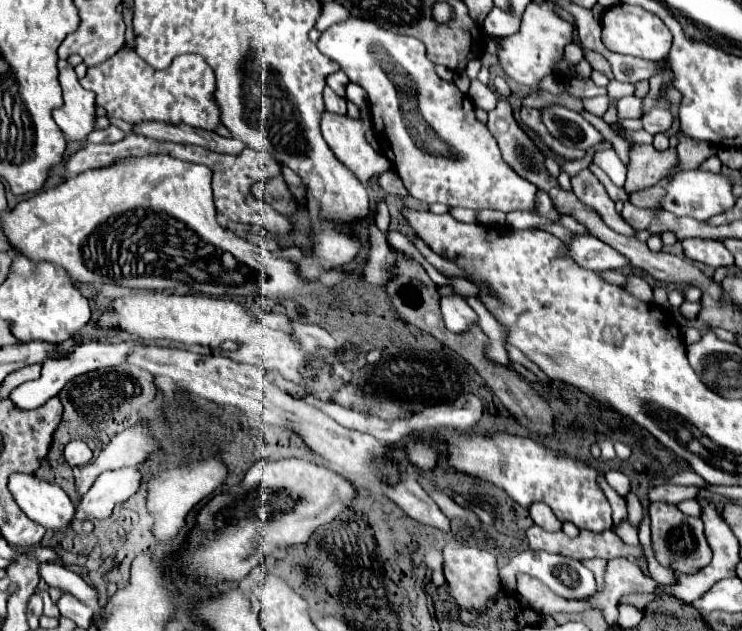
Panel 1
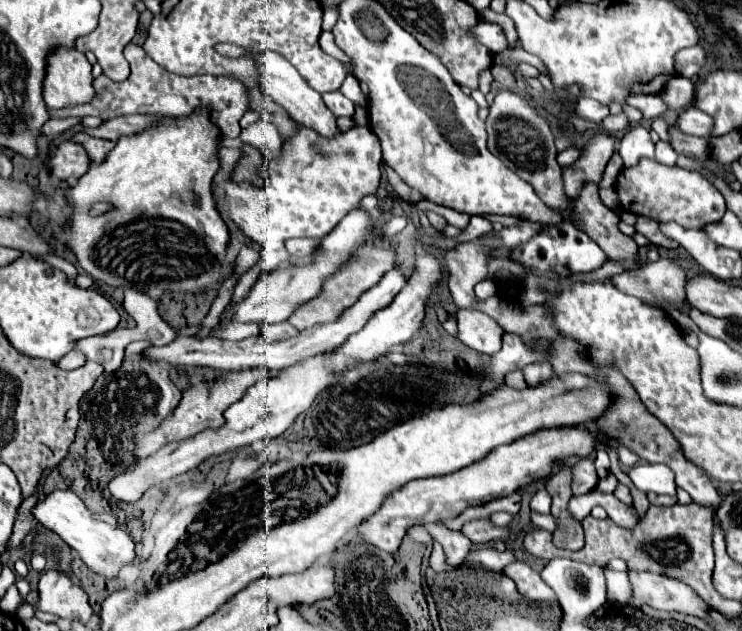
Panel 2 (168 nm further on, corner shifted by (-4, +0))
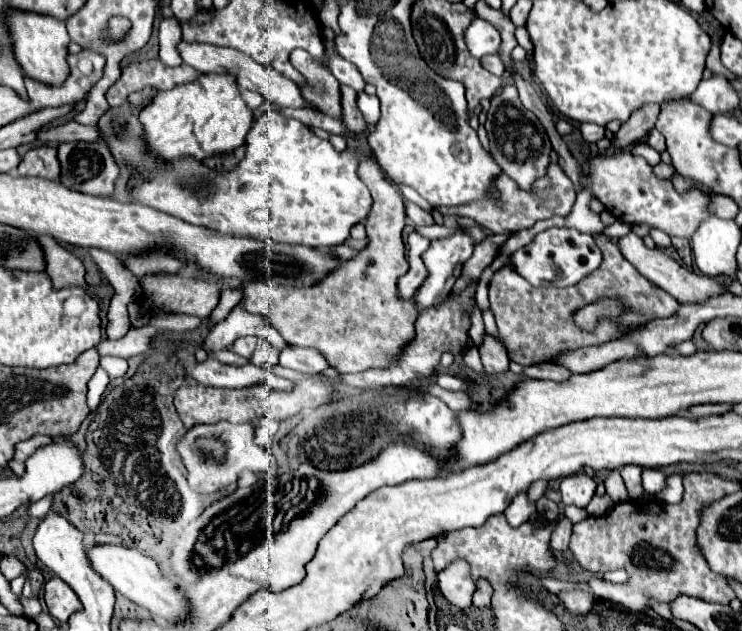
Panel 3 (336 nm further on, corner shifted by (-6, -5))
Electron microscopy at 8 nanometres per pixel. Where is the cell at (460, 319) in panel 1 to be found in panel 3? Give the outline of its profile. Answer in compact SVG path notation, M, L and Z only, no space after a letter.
M483 334L483 342L479 344L479 354L485 372L505 372L509 368L509 356L505 346L493 336L493 334Z

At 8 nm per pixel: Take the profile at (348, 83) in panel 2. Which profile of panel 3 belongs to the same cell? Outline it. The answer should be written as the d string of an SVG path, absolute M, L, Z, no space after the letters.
M359 92L357 95L357 105L369 125L378 122L380 117L380 101L376 95Z

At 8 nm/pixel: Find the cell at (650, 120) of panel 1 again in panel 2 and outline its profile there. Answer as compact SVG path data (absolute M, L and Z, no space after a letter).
M697 107L683 111L677 117L677 125L679 125L679 129L683 133L697 135L697 137L713 137L713 133L711 133L711 129L713 129L713 117L709 117L707 113L703 113Z

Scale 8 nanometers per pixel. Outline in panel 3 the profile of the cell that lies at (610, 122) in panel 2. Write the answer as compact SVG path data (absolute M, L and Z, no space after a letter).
M581 124L581 134L587 142L595 144L599 142L601 138L605 138L605 128L599 126L599 124Z

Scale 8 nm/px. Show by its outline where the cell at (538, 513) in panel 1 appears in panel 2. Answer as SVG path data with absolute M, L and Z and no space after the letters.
M545 489L533 495L531 509L537 511L537 513L549 513L549 509L551 509L551 497L549 497L549 493Z

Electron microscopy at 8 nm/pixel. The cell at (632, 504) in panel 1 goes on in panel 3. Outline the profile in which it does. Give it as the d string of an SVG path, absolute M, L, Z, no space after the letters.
M613 470L607 480L605 480L605 488L607 488L607 494L613 502L631 502L631 496L627 492L627 486L623 482L623 478L619 476L619 470Z

